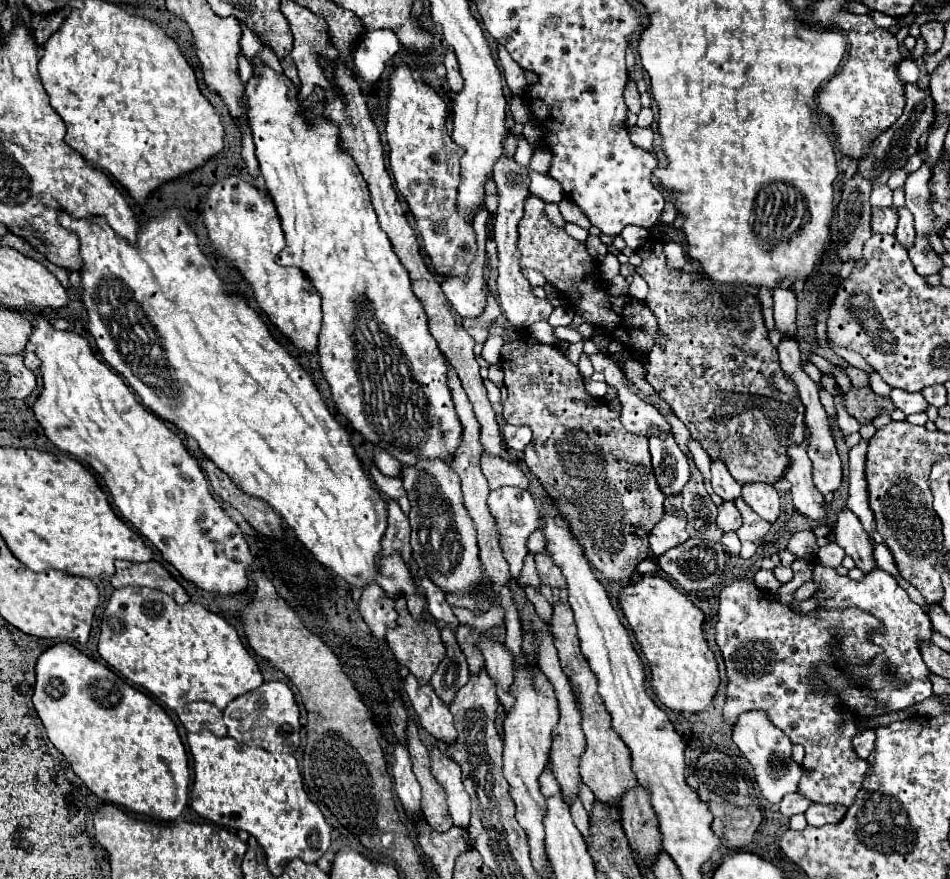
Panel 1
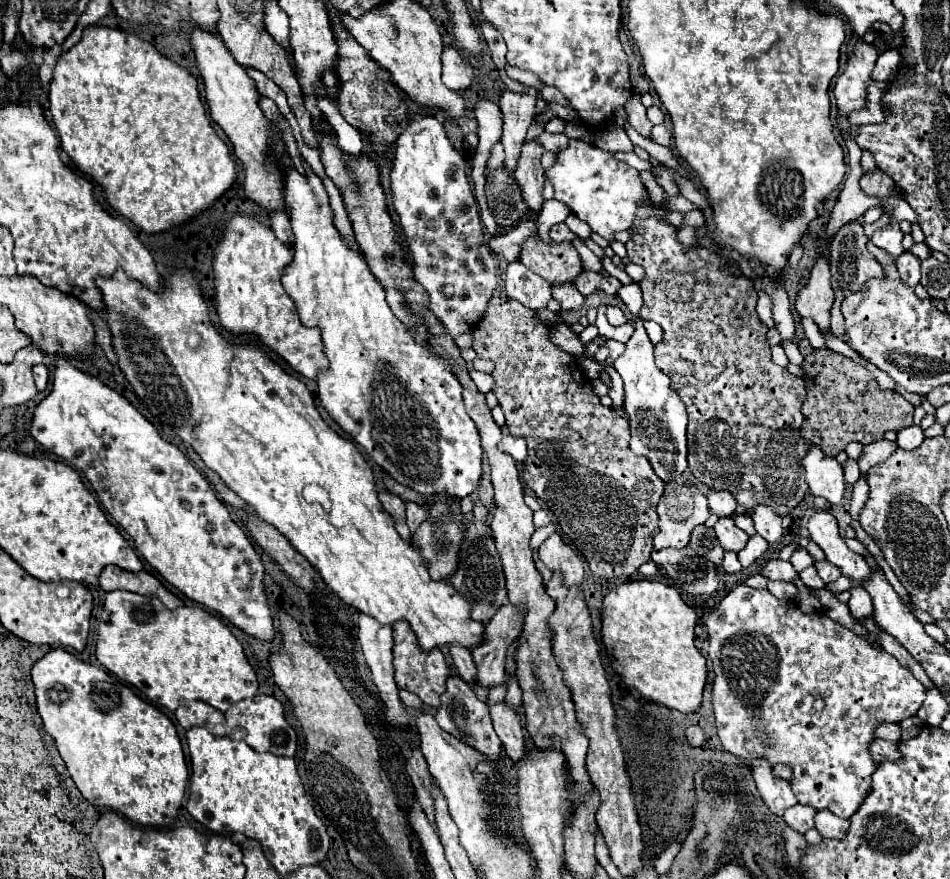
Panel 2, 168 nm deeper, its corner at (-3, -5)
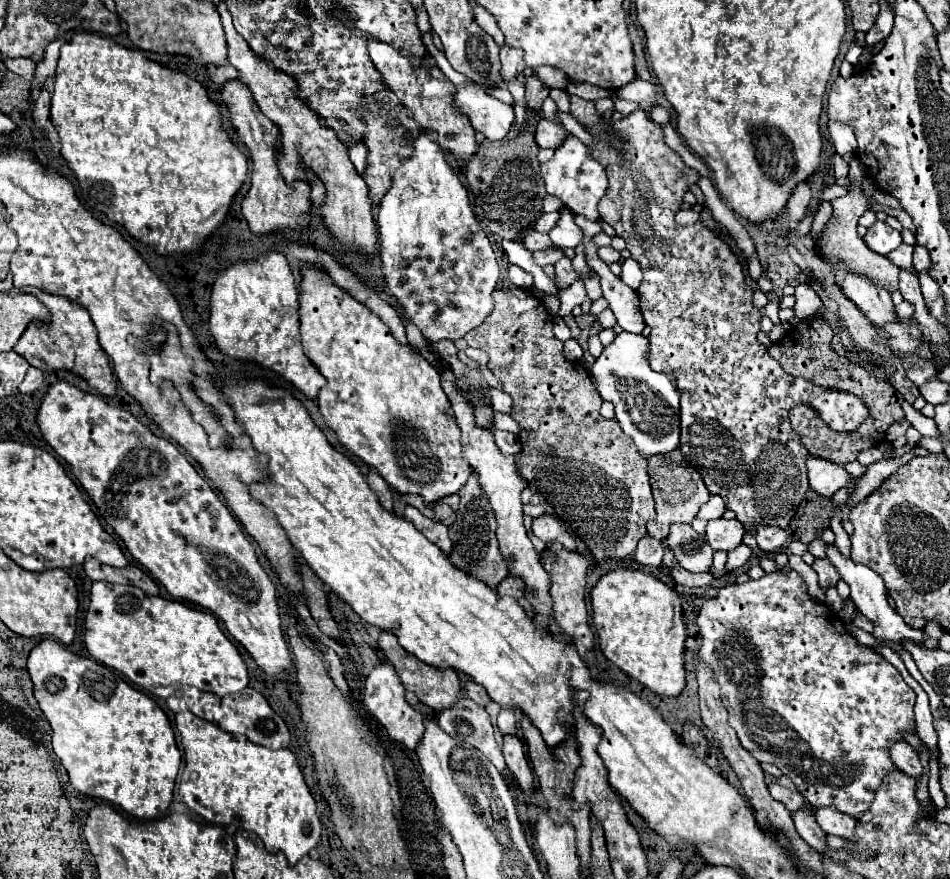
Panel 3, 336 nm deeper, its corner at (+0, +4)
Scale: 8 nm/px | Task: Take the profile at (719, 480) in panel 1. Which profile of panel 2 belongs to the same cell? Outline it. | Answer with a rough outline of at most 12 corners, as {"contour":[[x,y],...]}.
{"contour":[[711,490],[709,508],[719,516],[731,516],[737,500],[729,490]]}

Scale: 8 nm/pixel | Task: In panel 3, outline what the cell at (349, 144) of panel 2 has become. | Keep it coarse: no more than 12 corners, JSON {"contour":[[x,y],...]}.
{"contour":[[364,143],[352,145],[350,161],[356,171],[364,175],[368,149]]}

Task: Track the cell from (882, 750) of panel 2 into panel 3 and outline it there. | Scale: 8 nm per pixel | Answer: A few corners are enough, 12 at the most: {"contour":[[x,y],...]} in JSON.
{"contour":[[906,741],[892,745],[892,761],[910,777],[924,773],[918,753]]}

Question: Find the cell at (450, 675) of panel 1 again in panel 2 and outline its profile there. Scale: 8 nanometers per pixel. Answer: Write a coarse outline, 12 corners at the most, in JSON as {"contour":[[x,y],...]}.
{"contour":[[455,666],[435,720],[493,760],[501,740],[489,706]]}

